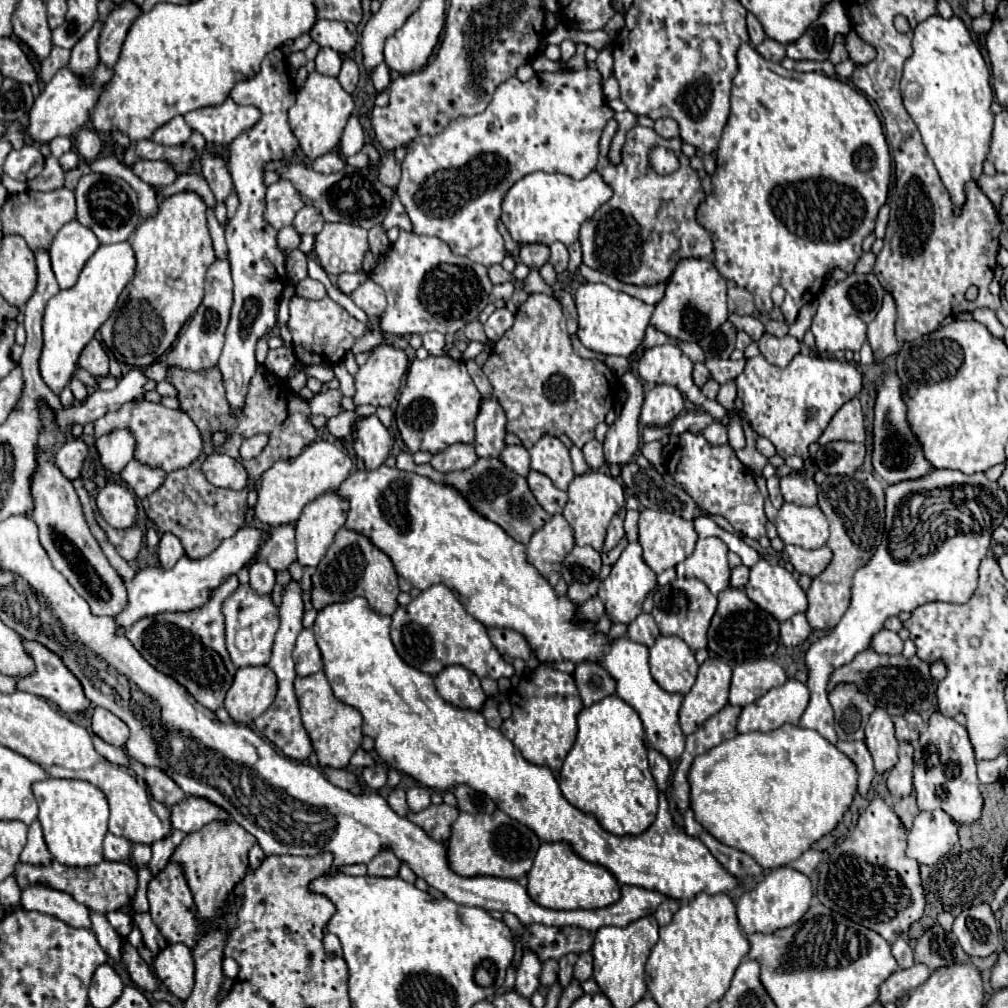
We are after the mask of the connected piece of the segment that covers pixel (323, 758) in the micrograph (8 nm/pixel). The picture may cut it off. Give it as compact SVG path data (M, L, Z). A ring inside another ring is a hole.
M319 670L317 674L305 676L305 678L297 676L295 678L295 694L297 694L301 716L303 716L303 726L311 736L315 754L319 758L319 766L321 768L325 768L325 766L347 768L349 758L361 746L361 740L363 740L363 732L361 732L363 716L361 716L361 712L333 696L331 686L329 686L323 670Z

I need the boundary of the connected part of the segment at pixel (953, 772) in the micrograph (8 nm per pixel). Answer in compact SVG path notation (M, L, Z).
M941 712L931 714L929 726L921 732L919 746L915 748L913 786L921 810L941 808L957 824L971 824L979 820L983 798L979 792L979 780L975 770L975 752L965 726L957 724L953 718L943 716Z

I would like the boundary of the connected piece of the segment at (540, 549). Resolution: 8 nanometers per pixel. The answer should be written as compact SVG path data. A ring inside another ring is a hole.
M557 514L531 536L527 544L527 560L549 580L551 586L555 586L561 578L563 560L573 546L573 528L561 514Z

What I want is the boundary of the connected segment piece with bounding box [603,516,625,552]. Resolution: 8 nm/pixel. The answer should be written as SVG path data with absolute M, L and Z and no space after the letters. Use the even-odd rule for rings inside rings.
M615 516L607 528L607 538L605 538L605 544L603 544L603 552L609 552L611 548L615 548L619 544L619 540L623 538L623 520L619 516Z

